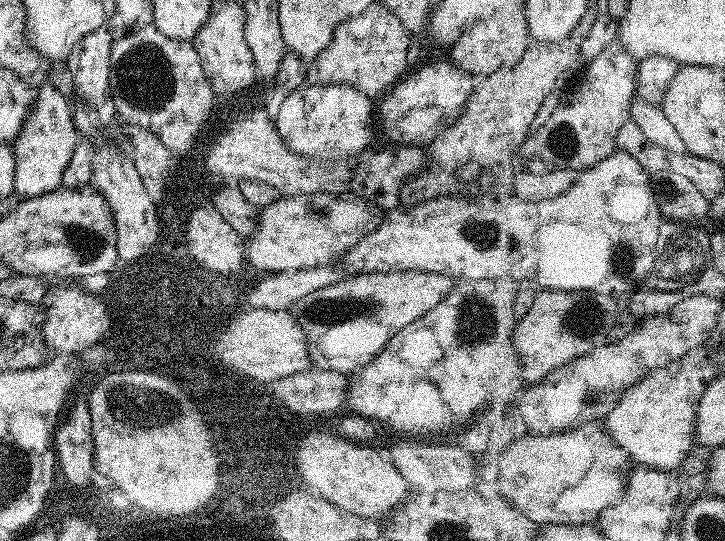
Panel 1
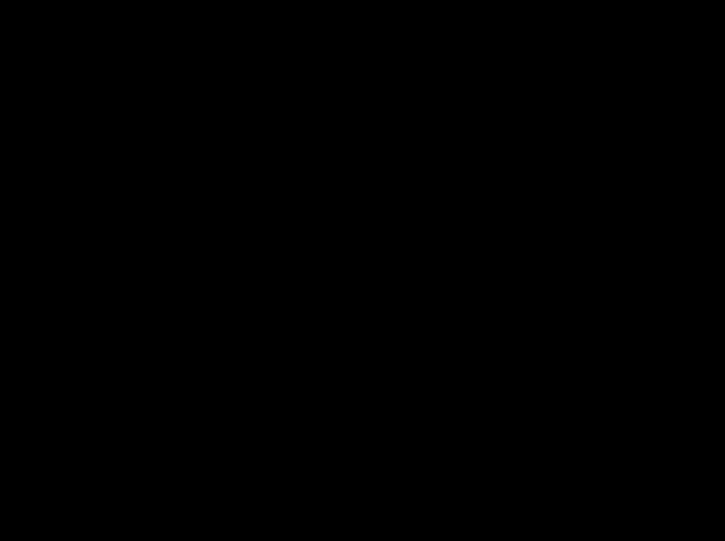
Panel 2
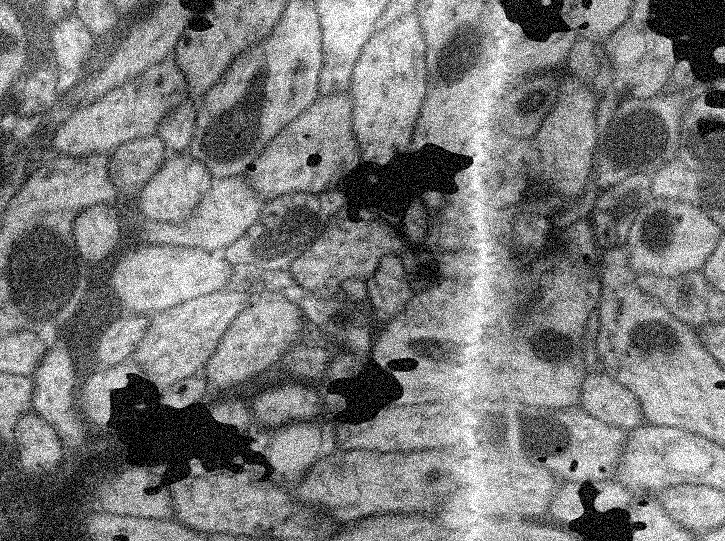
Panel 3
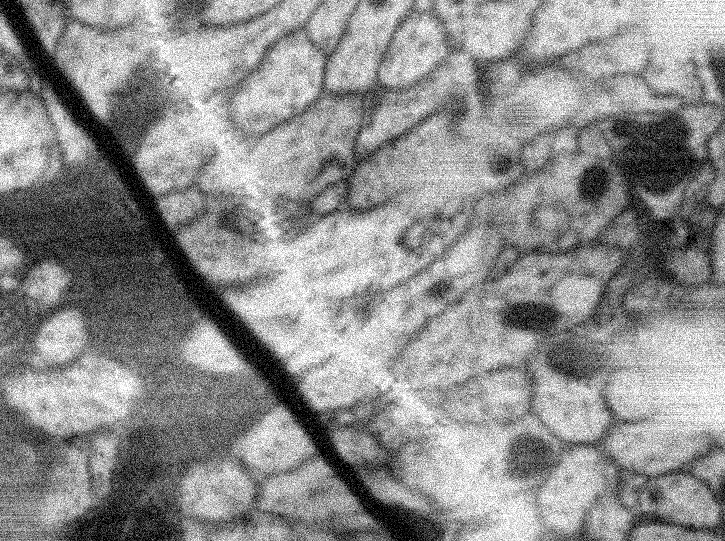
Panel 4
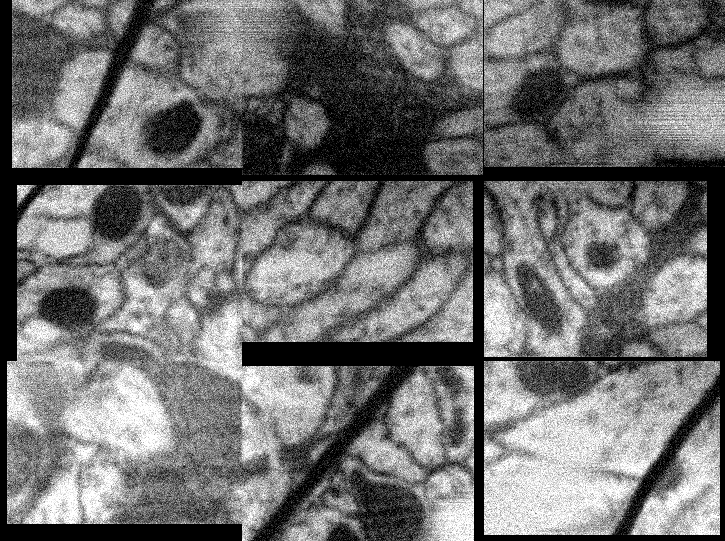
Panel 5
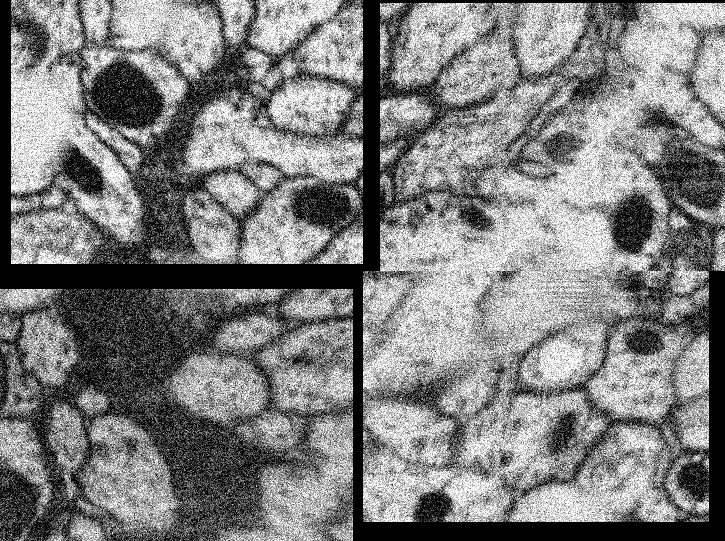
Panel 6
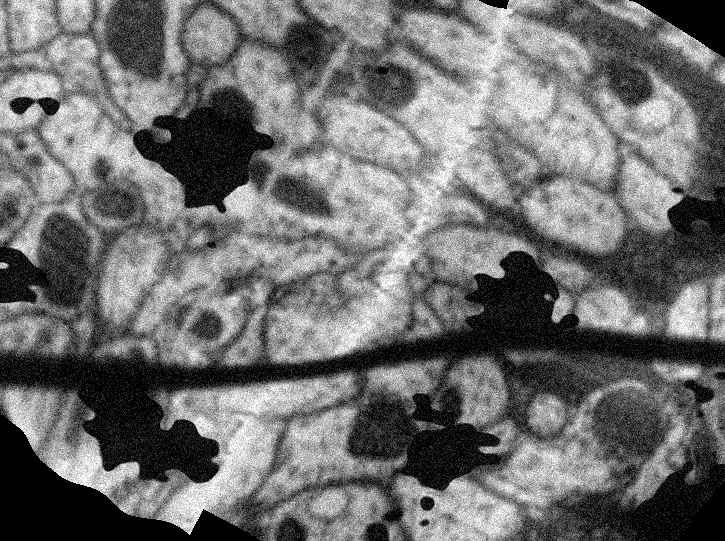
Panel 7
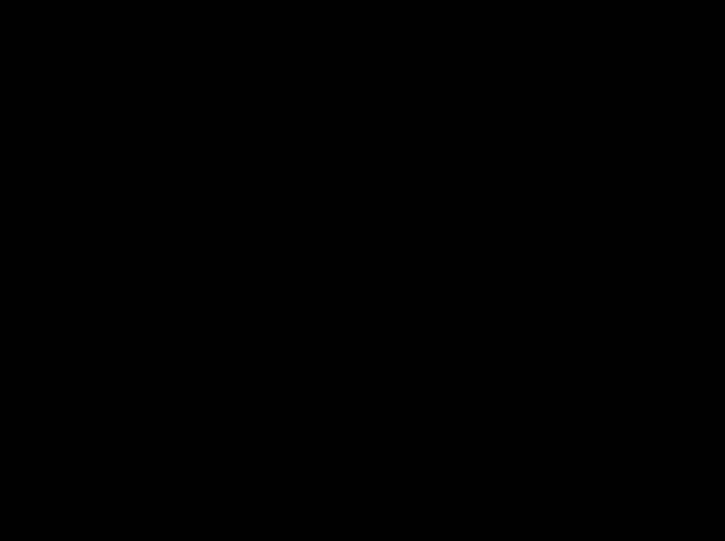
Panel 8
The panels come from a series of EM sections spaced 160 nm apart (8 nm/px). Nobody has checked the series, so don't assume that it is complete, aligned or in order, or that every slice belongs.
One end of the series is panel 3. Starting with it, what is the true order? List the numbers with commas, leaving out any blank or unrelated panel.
3, 7, 4, 5, 6, 1

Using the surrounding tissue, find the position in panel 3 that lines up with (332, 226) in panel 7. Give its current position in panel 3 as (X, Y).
(437, 344)

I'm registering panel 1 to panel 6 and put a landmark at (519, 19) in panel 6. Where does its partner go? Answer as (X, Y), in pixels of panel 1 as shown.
(519, 0)

